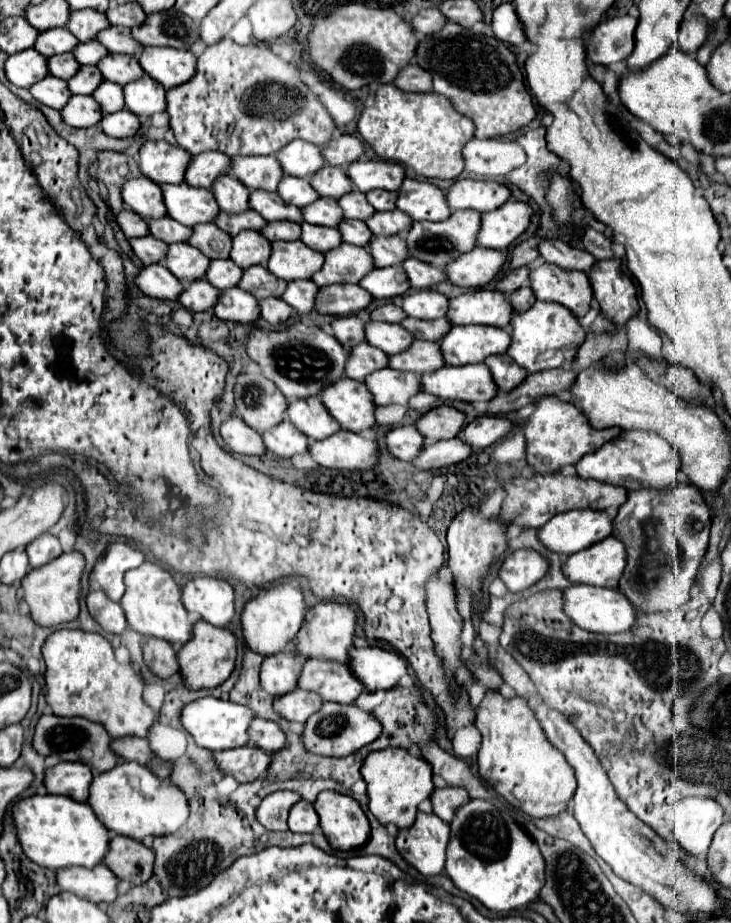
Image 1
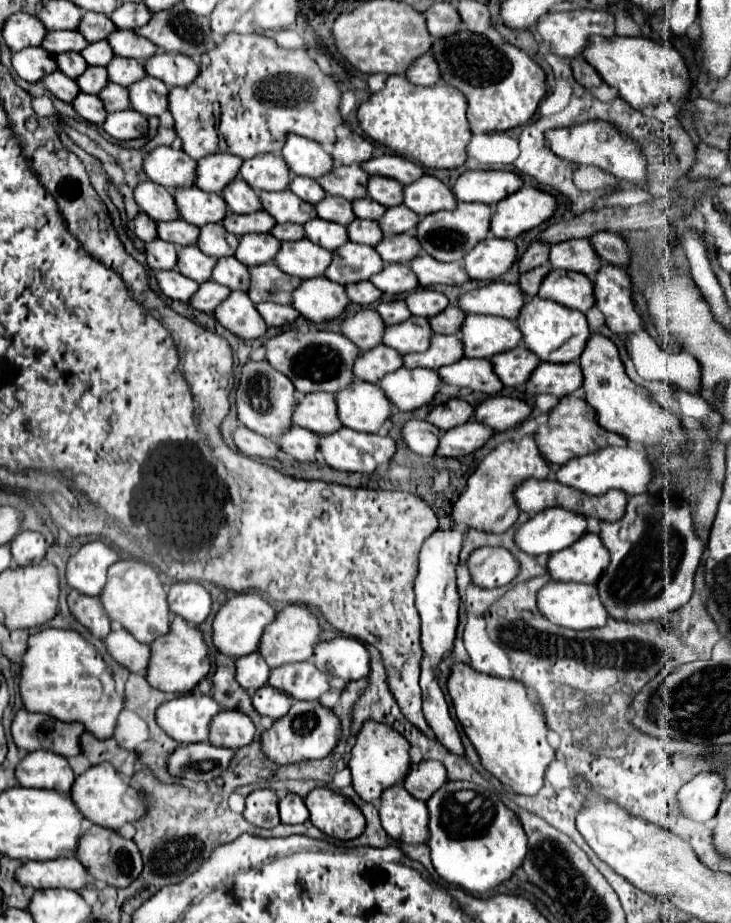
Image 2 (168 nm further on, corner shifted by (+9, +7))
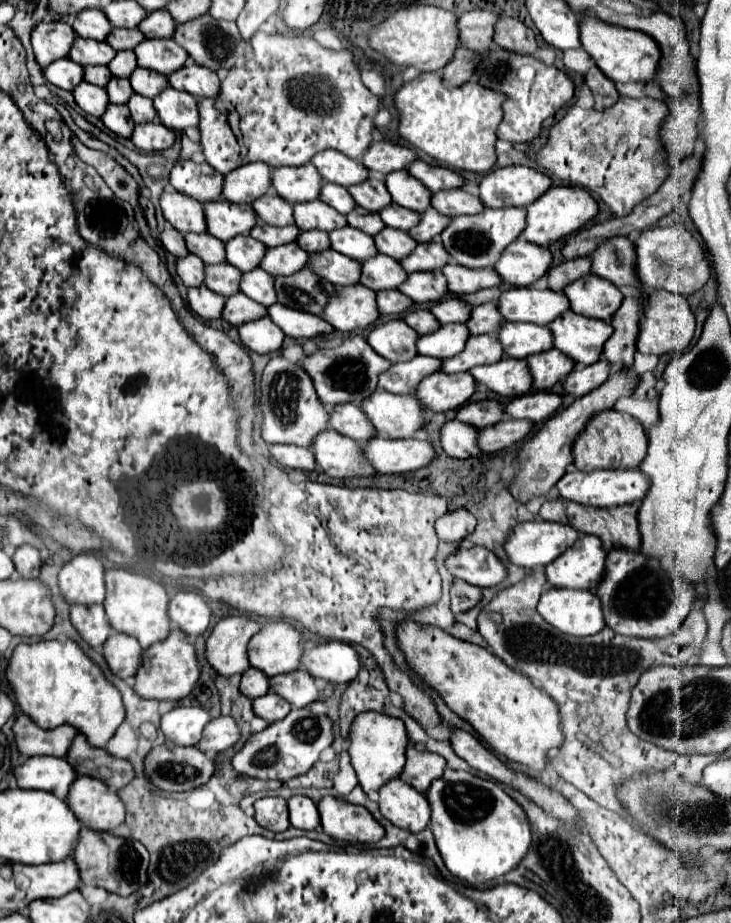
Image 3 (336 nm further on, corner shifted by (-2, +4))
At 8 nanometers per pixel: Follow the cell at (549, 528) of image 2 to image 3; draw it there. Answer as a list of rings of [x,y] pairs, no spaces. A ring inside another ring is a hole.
[[[527,521],[511,531],[505,551],[511,563],[533,569],[535,565],[549,565],[555,561],[579,539],[579,535],[581,533],[569,523]]]

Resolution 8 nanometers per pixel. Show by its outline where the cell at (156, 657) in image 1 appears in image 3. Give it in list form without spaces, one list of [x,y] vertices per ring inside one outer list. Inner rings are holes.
[[[113,633],[105,641],[105,659],[115,675],[125,681],[131,681],[143,661],[143,647],[135,637],[125,633]]]

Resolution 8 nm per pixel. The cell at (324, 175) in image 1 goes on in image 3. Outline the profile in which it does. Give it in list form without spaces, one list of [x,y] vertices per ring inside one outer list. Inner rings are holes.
[[[369,177],[363,183],[351,185],[351,187],[347,187],[347,191],[355,199],[355,203],[359,207],[365,207],[367,211],[379,211],[391,203],[391,195],[387,193],[385,183],[375,177]]]

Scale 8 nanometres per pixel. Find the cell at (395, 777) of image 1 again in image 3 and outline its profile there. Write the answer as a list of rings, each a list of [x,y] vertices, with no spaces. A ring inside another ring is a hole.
[[[367,711],[355,717],[351,733],[349,733],[349,755],[351,755],[351,765],[357,773],[359,785],[367,795],[375,795],[387,781],[395,779],[401,775],[405,761],[407,761],[407,745],[409,737],[405,731],[405,725],[401,719],[377,713],[377,711]]]

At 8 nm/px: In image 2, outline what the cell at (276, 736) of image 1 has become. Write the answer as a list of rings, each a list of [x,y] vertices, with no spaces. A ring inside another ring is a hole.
[[[220,712],[216,718],[212,718],[212,738],[208,742],[224,748],[242,748],[254,740],[254,724],[252,720],[242,712]]]

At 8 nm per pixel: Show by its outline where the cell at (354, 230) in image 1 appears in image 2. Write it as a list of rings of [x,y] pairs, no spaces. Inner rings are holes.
[[[356,218],[352,224],[348,224],[348,236],[356,244],[376,246],[376,244],[380,244],[382,230],[380,230],[378,222],[374,222],[374,220],[360,220],[360,218]]]

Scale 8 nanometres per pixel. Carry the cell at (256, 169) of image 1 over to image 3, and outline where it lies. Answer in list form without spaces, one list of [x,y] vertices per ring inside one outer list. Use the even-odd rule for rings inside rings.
[[[311,163],[299,167],[275,167],[271,171],[271,187],[289,203],[305,203],[319,197],[323,179]]]

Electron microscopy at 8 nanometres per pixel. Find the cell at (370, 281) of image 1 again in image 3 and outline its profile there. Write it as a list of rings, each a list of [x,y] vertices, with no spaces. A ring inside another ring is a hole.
[[[417,271],[399,285],[399,291],[415,303],[433,303],[447,293],[447,283],[439,271]]]

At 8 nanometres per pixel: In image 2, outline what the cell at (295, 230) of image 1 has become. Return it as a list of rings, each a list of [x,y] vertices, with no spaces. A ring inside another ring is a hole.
[[[276,224],[272,234],[282,242],[294,242],[294,240],[302,240],[306,236],[304,228],[300,224]]]

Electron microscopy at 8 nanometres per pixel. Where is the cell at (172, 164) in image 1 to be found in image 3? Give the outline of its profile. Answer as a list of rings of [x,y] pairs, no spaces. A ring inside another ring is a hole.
[[[179,159],[169,173],[169,183],[177,191],[197,199],[197,201],[215,201],[221,197],[219,189],[223,189],[223,175],[211,169],[207,163],[195,163]]]

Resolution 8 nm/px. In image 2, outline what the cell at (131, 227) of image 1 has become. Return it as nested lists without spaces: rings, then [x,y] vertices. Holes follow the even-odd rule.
[[[140,212],[134,218],[134,234],[144,240],[144,242],[152,242],[152,238],[158,238],[156,234],[156,222],[152,218],[148,218],[144,212]]]

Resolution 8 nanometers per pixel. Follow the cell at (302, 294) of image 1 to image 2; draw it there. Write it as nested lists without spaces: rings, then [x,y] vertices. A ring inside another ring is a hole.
[[[310,278],[304,280],[292,294],[294,308],[308,320],[316,324],[326,324],[346,310],[350,298],[342,284],[336,284],[328,278]]]

